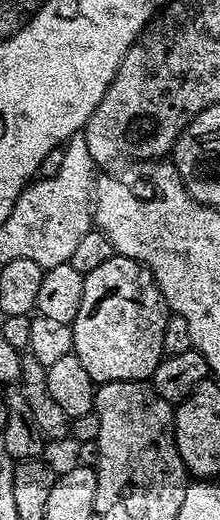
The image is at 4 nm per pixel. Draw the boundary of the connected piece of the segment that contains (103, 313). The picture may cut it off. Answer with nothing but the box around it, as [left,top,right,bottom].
[72,255,170,383]

